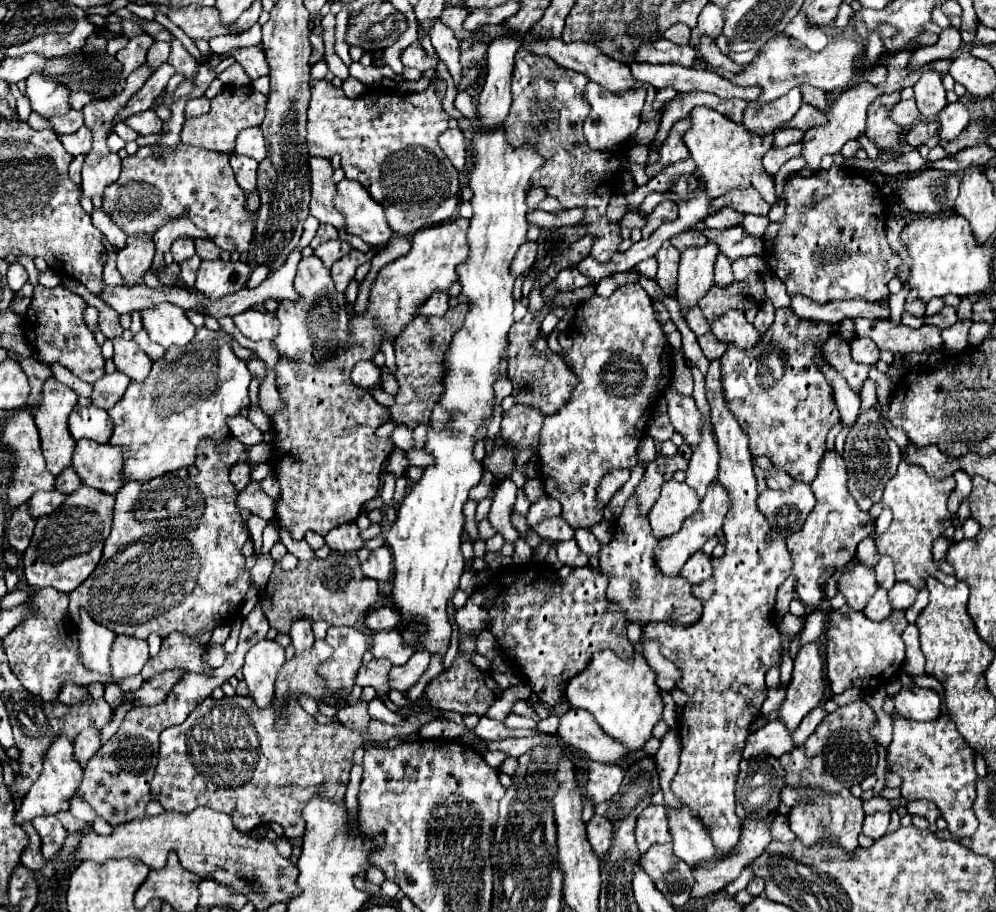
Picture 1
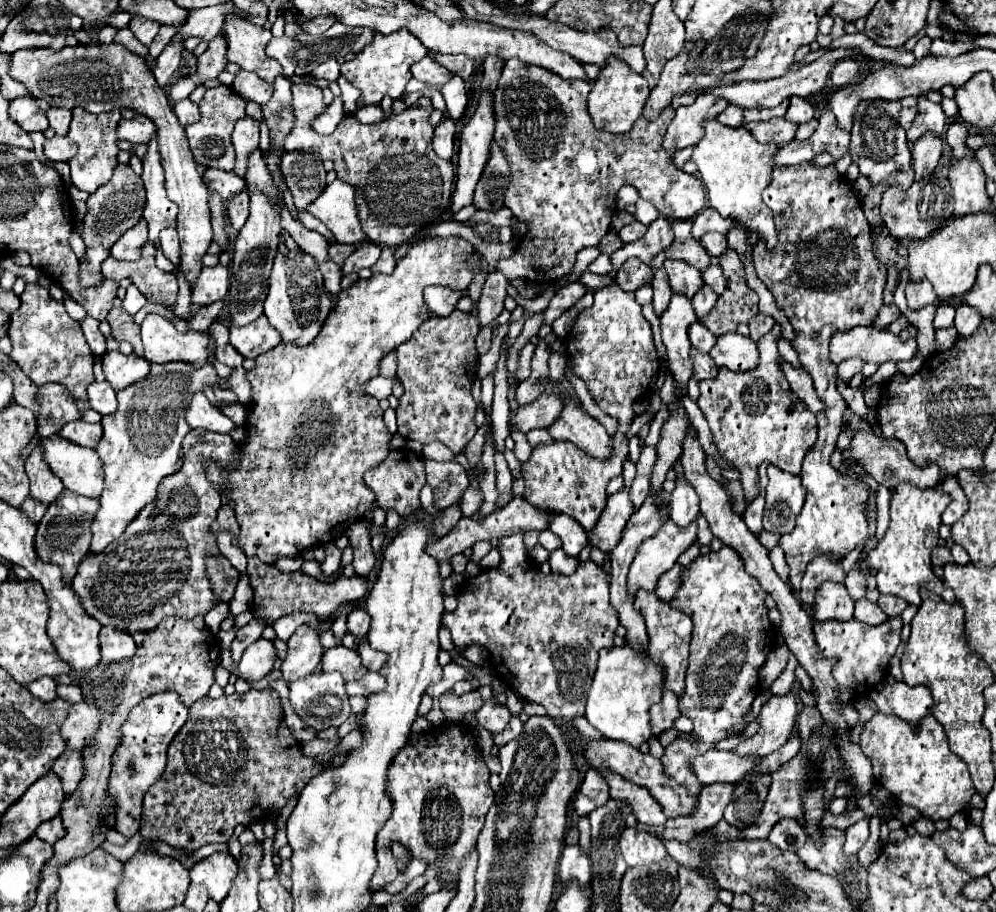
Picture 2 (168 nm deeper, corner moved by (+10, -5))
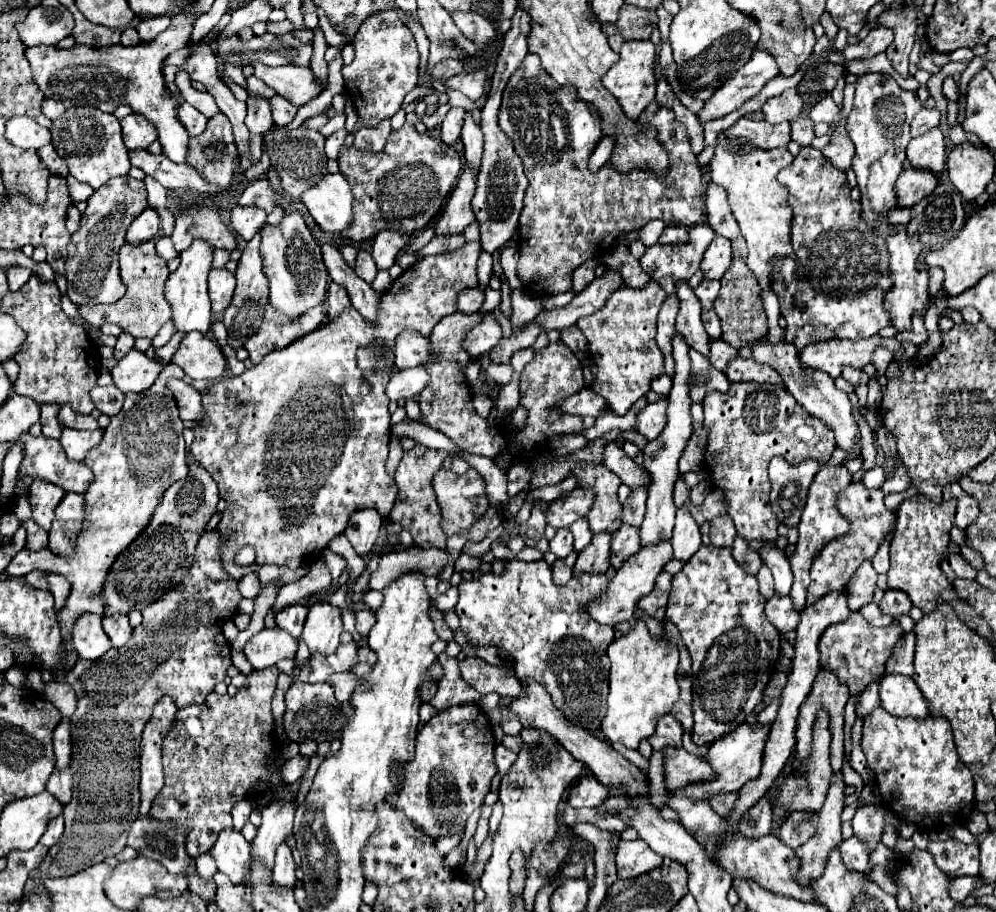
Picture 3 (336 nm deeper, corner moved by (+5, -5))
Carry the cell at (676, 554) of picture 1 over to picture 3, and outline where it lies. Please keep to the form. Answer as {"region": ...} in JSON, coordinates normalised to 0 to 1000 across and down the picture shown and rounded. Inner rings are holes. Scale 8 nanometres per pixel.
{"region":[[[664,592],[660,596],[650,596],[644,601],[644,605],[640,605],[636,612],[630,614],[630,618],[619,625],[617,634],[613,636],[609,649],[597,660],[593,660],[589,664],[589,671],[601,682],[601,684],[611,684],[611,686],[617,686],[626,680],[634,680],[640,671],[640,660],[650,654],[650,649],[654,649],[654,645],[658,643],[658,636],[662,632],[662,627],[666,625],[666,621],[676,614],[676,601],[674,601],[674,594],[672,592]]]}

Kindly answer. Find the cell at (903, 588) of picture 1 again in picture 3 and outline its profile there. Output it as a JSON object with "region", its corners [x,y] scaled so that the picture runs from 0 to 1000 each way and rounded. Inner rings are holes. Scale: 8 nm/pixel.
{"region":[[[891,647],[889,654],[887,654],[887,658],[883,660],[883,667],[885,667],[889,673],[897,675],[897,678],[903,678],[903,675],[907,675],[907,673],[913,673],[915,664],[917,664],[917,662],[915,662],[913,654],[907,651],[907,649],[903,649],[903,647]]]}

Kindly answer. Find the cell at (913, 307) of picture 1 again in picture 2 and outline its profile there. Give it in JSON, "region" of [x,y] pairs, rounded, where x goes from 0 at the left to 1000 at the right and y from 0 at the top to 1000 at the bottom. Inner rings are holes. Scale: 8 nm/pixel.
{"region":[[[932,307],[912,309],[912,314],[910,314],[910,329],[912,329],[912,336],[916,340],[922,340],[922,338],[926,338],[930,333],[938,333],[940,322],[938,322],[936,311]]]}

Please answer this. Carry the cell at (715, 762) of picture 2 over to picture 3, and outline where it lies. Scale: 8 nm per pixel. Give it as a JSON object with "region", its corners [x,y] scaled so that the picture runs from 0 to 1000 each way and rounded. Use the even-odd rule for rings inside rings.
{"region":[[[668,820],[668,860],[670,864],[688,864],[692,860],[718,857],[720,846],[716,846],[714,838],[706,829],[692,827],[688,820]]]}

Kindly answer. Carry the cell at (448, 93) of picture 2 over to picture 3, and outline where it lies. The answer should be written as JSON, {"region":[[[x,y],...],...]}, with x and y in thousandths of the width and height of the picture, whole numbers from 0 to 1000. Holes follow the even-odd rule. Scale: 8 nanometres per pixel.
{"region":[[[467,121],[467,136],[465,136],[463,154],[467,158],[467,175],[469,175],[469,180],[473,180],[479,186],[483,169],[485,169],[485,145],[483,145],[481,136],[475,132],[473,121]]]}

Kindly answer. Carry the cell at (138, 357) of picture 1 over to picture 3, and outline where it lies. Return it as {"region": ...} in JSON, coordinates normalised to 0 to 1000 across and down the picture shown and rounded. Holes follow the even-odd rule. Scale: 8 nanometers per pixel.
{"region":[[[178,364],[164,380],[159,383],[160,395],[150,395],[144,386],[132,384],[128,390],[117,395],[115,404],[111,406],[113,419],[121,430],[144,430],[148,428],[164,406],[164,401],[171,398],[172,390],[176,387],[185,366]]]}

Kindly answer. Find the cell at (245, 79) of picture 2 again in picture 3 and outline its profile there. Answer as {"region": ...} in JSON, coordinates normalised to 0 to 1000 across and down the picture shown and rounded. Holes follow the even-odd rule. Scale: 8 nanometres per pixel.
{"region":[[[276,103],[274,107],[270,107],[270,114],[272,114],[272,123],[274,123],[274,134],[278,138],[286,138],[296,129],[298,116],[292,114],[288,107]]]}

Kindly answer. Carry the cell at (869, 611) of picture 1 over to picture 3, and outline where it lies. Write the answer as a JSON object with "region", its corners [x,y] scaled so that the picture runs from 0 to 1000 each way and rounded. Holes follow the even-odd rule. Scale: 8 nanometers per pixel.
{"region":[[[879,660],[868,662],[862,671],[864,671],[866,678],[868,678],[872,684],[877,684],[877,686],[893,686],[893,684],[897,682],[897,678],[891,675],[891,673],[887,673]]]}

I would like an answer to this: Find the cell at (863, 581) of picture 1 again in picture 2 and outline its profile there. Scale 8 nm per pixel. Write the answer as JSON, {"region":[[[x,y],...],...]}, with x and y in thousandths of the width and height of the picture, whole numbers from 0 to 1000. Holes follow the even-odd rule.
{"region":[[[829,638],[825,645],[821,645],[819,656],[815,660],[815,680],[827,682],[827,680],[853,680],[857,671],[857,658],[851,654],[847,640]]]}

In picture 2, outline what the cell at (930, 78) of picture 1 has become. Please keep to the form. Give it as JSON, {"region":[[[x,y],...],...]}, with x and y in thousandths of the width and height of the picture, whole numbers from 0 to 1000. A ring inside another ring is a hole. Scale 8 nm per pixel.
{"region":[[[930,105],[922,107],[922,121],[924,125],[920,127],[916,140],[910,145],[912,156],[920,156],[922,151],[926,151],[930,145],[936,145],[940,149],[946,149],[950,145],[950,125],[944,118],[944,114],[934,112]]]}

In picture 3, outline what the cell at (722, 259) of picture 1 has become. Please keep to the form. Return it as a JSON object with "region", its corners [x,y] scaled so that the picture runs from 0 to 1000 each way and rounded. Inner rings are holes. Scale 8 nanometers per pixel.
{"region":[[[710,340],[710,342],[704,342],[704,349],[706,349],[706,357],[710,362],[710,366],[714,371],[722,371],[724,368],[724,357],[722,357],[722,349],[718,344],[718,340]]]}

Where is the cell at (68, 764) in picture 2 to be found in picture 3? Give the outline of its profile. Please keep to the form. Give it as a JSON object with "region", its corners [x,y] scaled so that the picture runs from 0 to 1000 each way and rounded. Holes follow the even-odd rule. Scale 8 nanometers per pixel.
{"region":[[[71,842],[55,844],[47,857],[47,868],[51,868],[61,882],[67,882],[71,877],[71,866],[73,866]]]}

